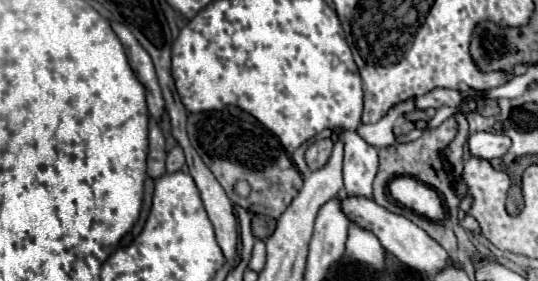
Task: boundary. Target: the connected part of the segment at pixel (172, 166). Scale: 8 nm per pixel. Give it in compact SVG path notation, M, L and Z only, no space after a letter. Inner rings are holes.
M176 144L170 152L168 152L168 160L166 160L166 172L178 172L184 168L184 150Z

